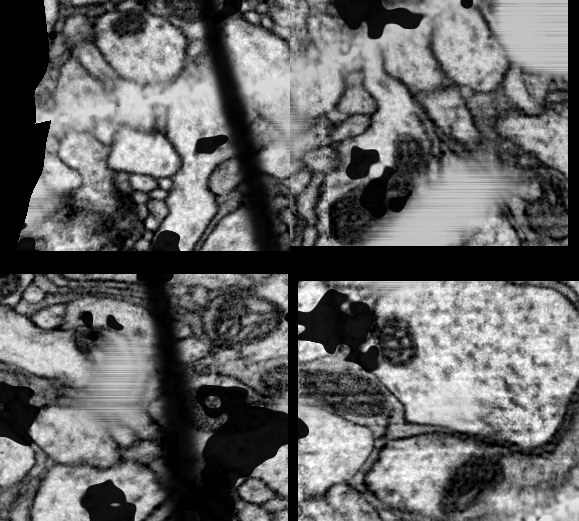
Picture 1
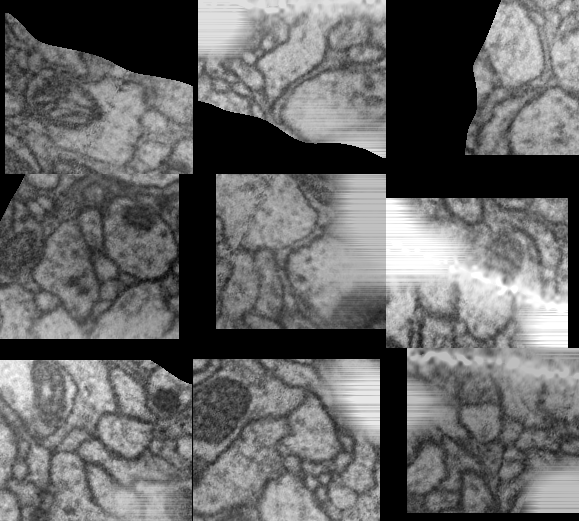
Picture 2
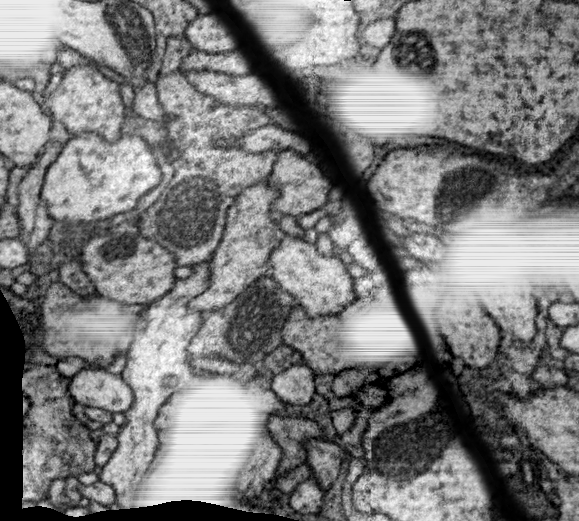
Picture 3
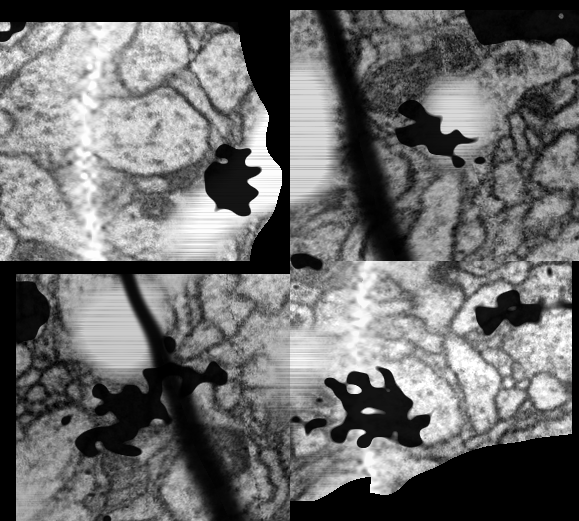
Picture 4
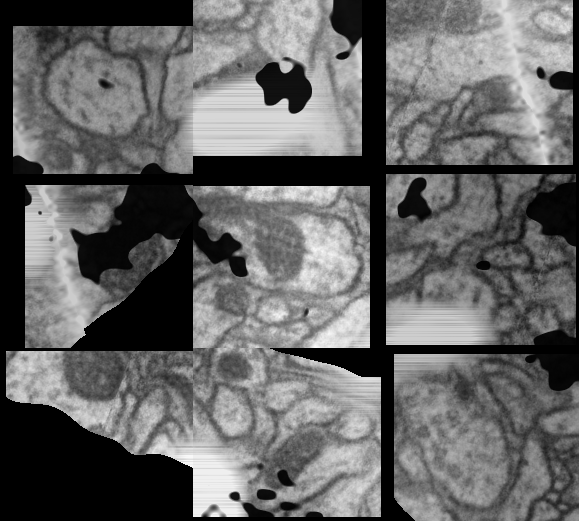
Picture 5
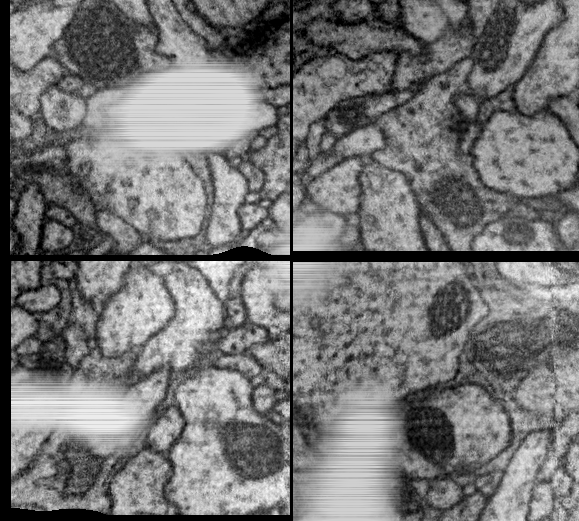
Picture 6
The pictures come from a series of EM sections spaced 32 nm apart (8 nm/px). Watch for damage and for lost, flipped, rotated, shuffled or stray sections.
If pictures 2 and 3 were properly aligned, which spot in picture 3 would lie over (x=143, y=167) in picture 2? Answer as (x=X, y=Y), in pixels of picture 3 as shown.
(x=373, y=50)

